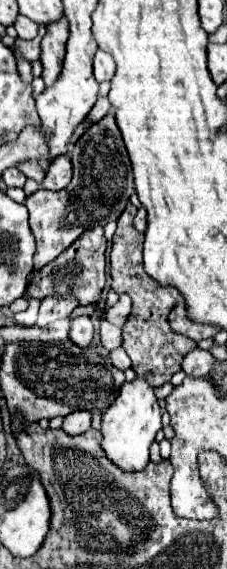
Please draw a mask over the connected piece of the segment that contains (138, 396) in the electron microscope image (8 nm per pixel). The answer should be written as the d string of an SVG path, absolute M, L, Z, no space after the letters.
M137 376L133 382L123 382L115 402L103 412L103 442L101 448L123 470L143 470L149 462L149 446L161 430L161 408L155 396L155 386L147 378Z

